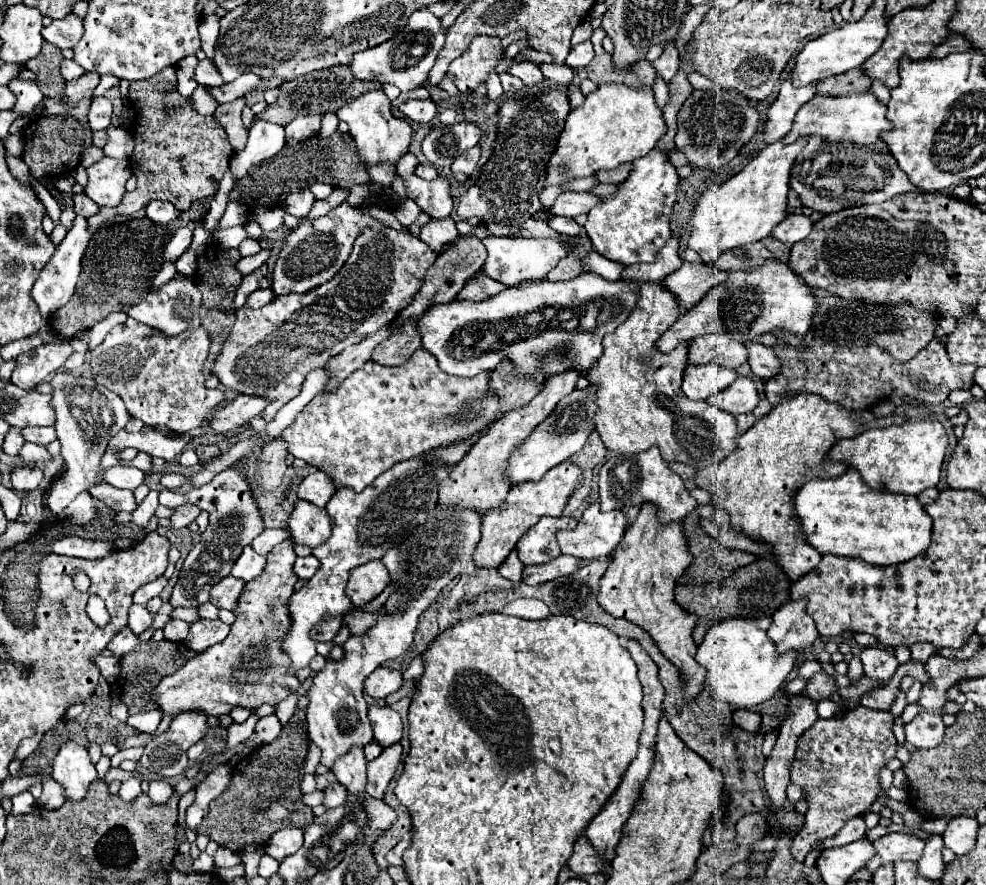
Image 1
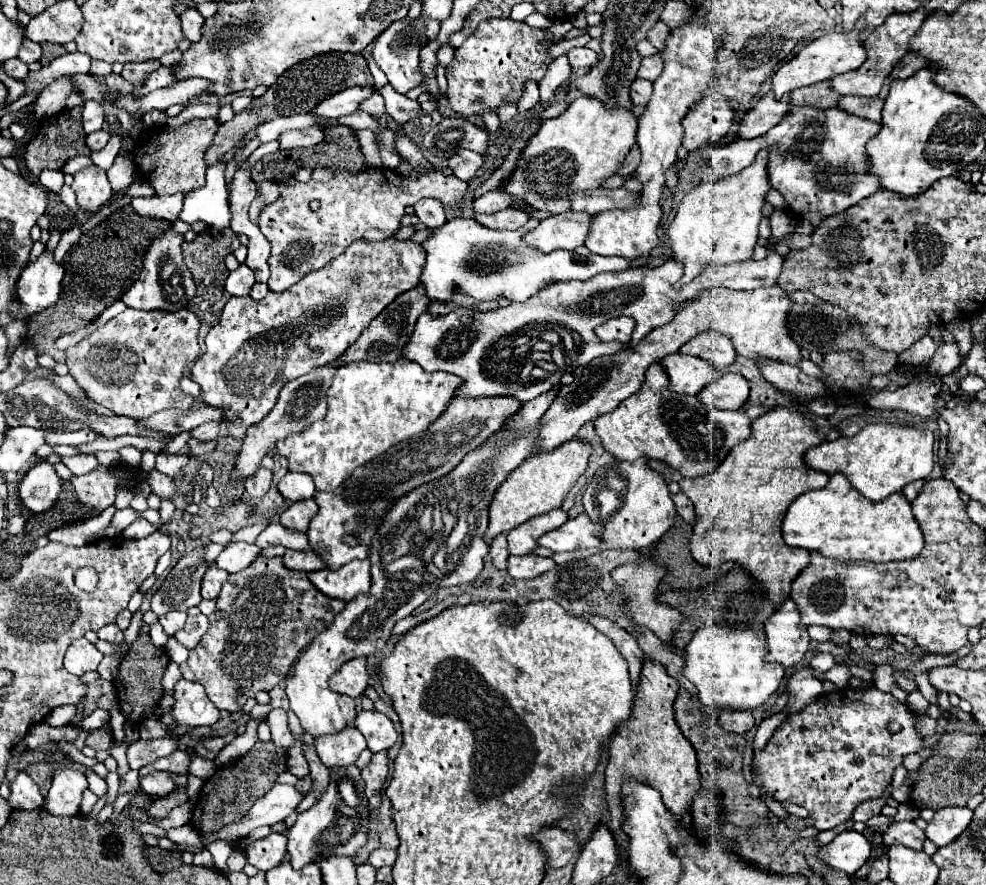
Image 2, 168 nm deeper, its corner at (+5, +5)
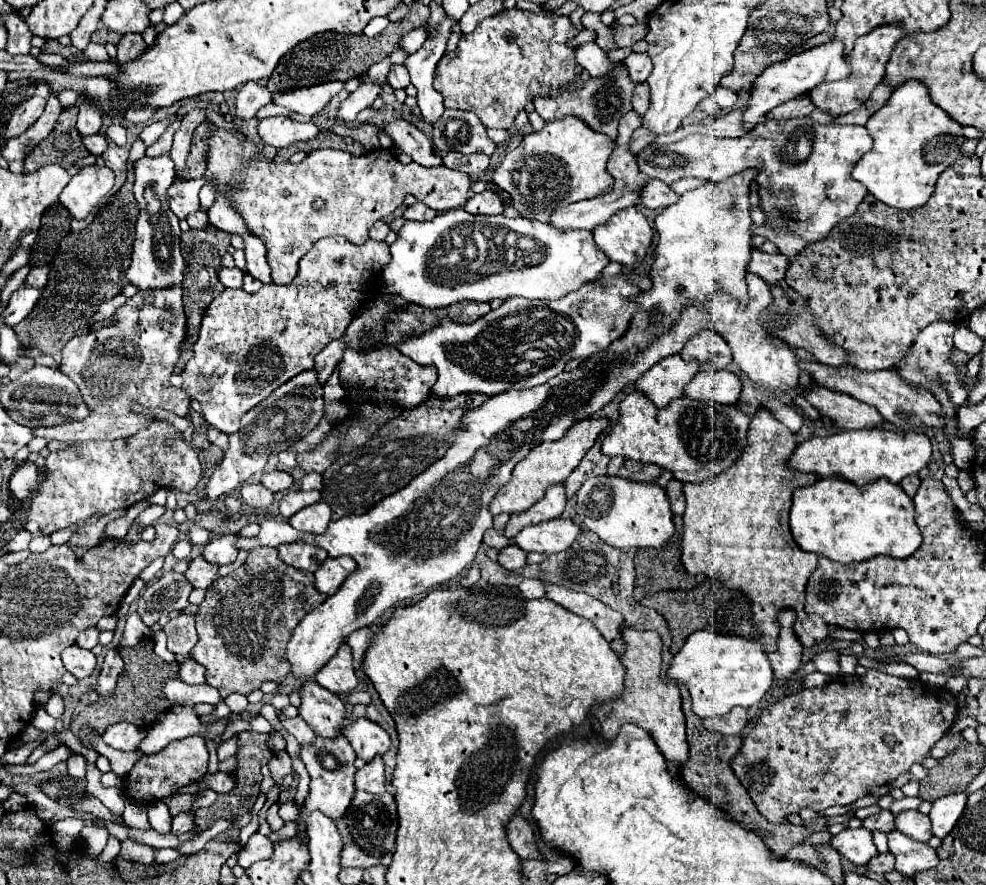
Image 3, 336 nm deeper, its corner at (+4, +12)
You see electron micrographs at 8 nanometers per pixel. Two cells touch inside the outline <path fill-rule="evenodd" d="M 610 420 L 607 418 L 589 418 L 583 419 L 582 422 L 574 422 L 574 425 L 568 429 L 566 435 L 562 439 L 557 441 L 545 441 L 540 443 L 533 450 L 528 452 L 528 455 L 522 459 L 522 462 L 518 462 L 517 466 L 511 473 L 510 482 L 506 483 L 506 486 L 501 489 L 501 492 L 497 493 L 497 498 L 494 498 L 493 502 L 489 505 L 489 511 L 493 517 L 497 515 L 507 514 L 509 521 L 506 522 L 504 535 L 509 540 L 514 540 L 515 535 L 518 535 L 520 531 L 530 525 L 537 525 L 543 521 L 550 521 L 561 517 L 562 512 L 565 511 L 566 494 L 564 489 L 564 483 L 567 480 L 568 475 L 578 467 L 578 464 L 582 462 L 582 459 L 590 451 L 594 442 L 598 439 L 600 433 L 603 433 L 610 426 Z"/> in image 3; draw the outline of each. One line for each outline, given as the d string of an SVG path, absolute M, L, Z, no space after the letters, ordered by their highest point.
M589 418L582 422L574 422L574 425L568 429L566 435L557 441L545 441L540 443L528 455L518 462L511 473L510 482L497 493L497 498L489 505L489 511L493 517L507 514L518 515L523 511L528 511L532 505L538 503L546 494L546 490L556 484L564 484L568 475L578 467L582 459L590 451L594 442L598 439L600 433L603 433L610 426L610 420L607 418Z
M556 484L550 487L549 490L546 490L544 497L532 505L528 511L509 516L504 531L505 537L514 540L515 535L530 525L561 517L567 501L564 486L564 484Z

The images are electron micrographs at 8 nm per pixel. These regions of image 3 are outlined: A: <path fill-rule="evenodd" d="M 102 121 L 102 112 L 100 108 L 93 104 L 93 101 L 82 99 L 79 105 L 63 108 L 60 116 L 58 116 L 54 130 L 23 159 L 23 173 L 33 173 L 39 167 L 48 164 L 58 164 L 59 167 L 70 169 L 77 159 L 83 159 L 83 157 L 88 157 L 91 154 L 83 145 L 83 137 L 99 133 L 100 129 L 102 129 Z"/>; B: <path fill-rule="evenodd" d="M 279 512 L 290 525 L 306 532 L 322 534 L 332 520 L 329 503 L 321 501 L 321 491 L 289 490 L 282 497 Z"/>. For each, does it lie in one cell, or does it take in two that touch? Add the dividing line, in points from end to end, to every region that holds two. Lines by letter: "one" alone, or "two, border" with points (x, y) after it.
A: two, border (78, 105), (75, 126), (83, 136)
B: two, border (320, 501), (318, 500), (301, 508), (289, 520)

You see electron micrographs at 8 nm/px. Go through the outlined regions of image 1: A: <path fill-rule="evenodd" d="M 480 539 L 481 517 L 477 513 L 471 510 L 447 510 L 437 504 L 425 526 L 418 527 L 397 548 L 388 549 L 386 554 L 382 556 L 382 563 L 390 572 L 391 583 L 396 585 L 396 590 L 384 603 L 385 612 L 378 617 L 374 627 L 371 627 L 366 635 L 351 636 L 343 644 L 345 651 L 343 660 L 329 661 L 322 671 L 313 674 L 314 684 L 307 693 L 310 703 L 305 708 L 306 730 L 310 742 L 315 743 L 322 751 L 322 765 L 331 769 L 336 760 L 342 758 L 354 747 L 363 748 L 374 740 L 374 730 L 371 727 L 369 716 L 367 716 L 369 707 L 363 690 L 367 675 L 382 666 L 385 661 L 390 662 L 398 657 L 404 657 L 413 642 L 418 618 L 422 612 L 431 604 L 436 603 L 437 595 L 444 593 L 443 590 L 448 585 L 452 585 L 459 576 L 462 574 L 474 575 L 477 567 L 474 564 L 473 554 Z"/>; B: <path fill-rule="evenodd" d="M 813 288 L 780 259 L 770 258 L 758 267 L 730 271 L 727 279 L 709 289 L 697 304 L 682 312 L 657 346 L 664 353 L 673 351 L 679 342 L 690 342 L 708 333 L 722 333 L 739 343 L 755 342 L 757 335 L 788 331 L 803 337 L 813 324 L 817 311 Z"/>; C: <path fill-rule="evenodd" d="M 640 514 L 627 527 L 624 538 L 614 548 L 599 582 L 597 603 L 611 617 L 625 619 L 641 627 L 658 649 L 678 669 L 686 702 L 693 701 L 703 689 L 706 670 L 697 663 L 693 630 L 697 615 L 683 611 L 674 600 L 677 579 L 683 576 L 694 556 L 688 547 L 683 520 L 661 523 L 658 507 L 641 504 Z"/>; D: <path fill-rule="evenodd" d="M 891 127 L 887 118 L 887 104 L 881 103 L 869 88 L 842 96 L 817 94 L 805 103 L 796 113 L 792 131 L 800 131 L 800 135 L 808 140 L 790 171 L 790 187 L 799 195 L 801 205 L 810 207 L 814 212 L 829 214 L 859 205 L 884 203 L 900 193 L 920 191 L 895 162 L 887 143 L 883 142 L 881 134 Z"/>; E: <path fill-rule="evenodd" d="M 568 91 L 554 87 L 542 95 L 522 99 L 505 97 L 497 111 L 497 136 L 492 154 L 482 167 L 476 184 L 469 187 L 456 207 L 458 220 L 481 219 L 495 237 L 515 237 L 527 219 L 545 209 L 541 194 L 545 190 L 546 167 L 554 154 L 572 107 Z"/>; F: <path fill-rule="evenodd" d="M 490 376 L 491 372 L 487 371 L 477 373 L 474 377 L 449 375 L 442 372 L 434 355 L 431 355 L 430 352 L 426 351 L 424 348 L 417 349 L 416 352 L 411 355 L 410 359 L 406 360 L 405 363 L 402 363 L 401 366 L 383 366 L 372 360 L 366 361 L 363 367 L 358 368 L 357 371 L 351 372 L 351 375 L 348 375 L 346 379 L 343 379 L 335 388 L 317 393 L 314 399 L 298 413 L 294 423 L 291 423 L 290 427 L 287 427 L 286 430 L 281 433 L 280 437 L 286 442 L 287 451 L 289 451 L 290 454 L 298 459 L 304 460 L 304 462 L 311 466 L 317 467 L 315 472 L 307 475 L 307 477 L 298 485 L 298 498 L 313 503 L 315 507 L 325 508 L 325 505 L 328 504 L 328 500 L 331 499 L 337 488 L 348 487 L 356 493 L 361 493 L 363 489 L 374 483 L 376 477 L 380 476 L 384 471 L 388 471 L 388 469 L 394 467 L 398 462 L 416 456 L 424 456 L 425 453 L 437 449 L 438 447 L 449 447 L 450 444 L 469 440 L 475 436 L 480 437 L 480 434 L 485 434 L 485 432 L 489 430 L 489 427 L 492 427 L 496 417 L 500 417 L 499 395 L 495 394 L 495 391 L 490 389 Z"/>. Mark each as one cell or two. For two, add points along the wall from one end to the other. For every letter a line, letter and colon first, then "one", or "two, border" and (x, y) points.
A: one
B: one
C: one
D: one
E: one
F: two, border (317, 470), (321, 469), (327, 473), (333, 479), (336, 488)

